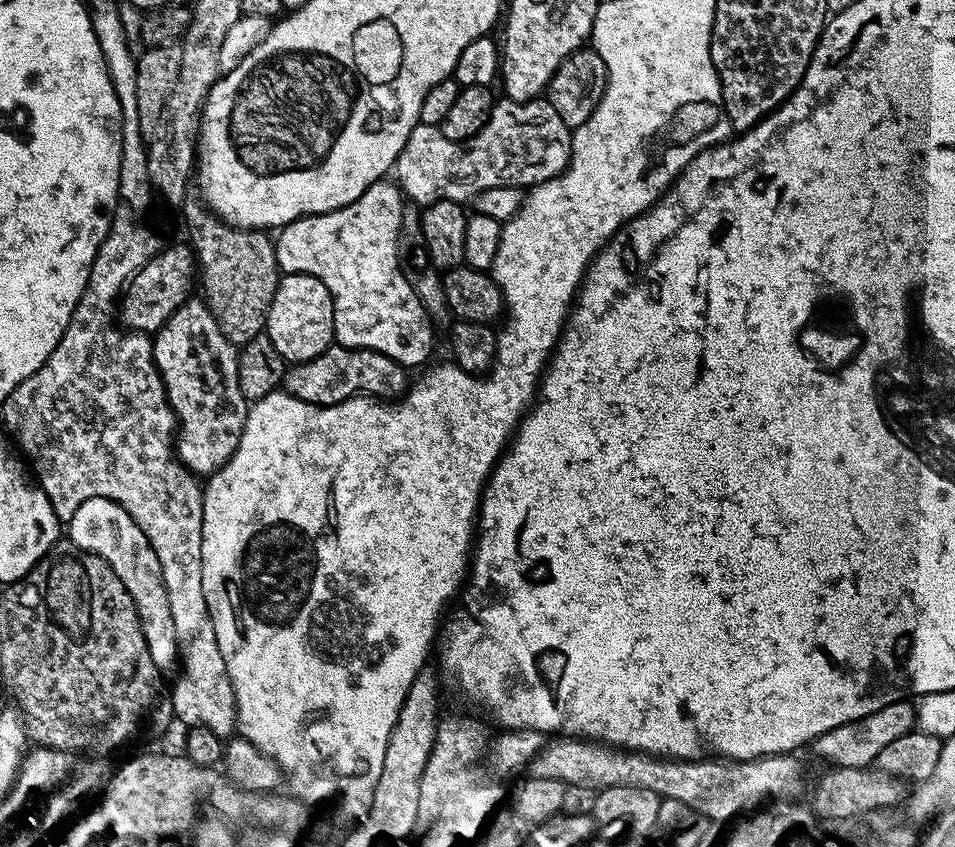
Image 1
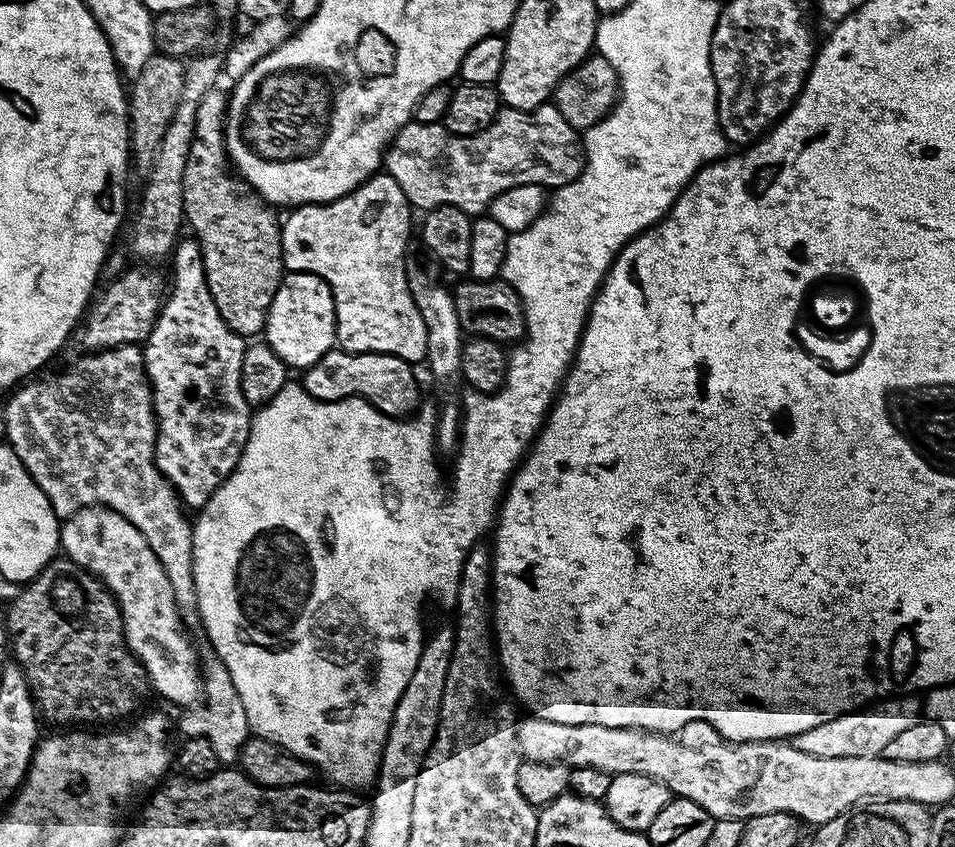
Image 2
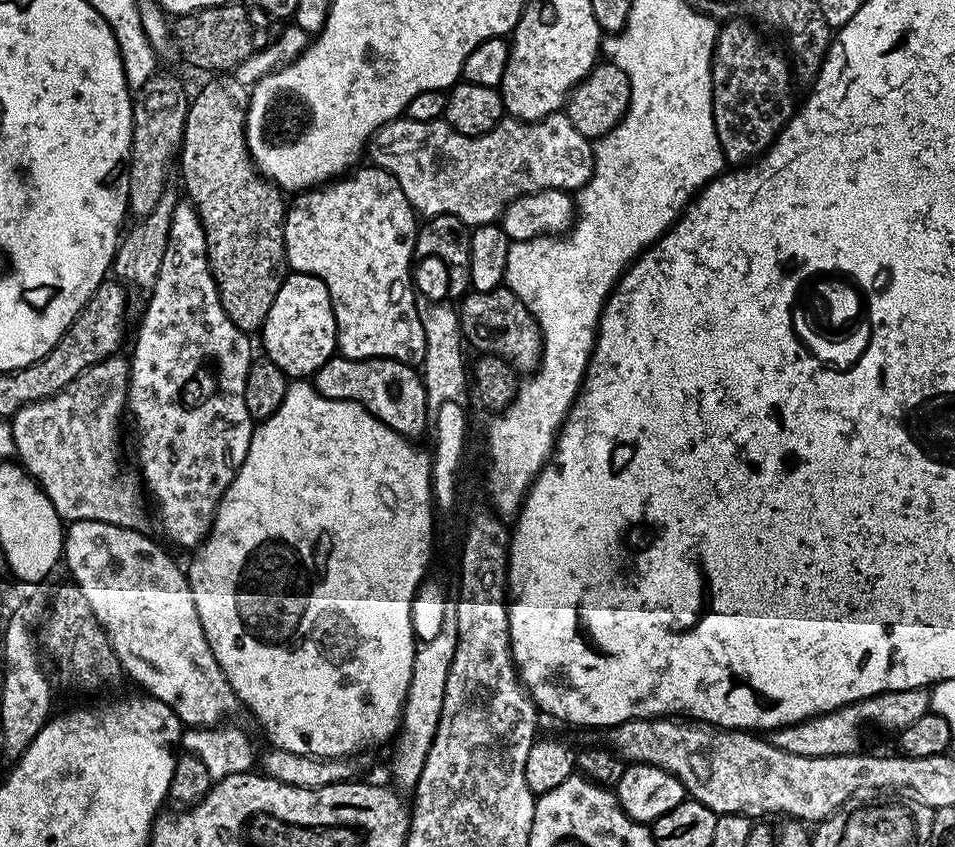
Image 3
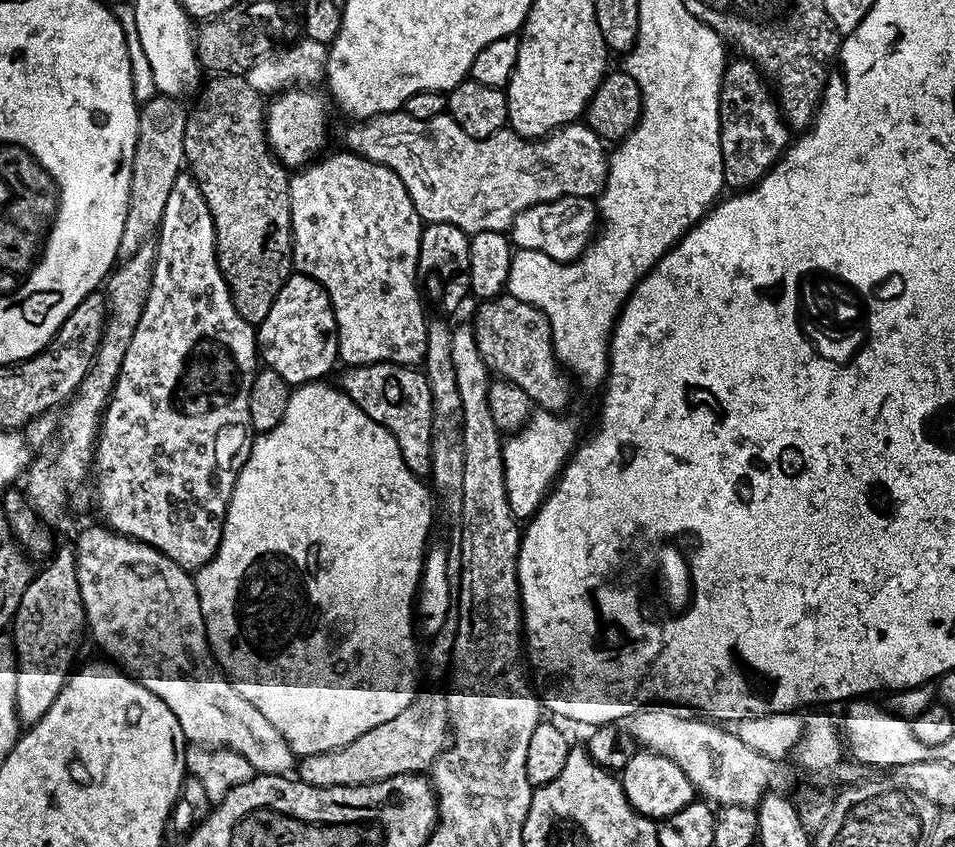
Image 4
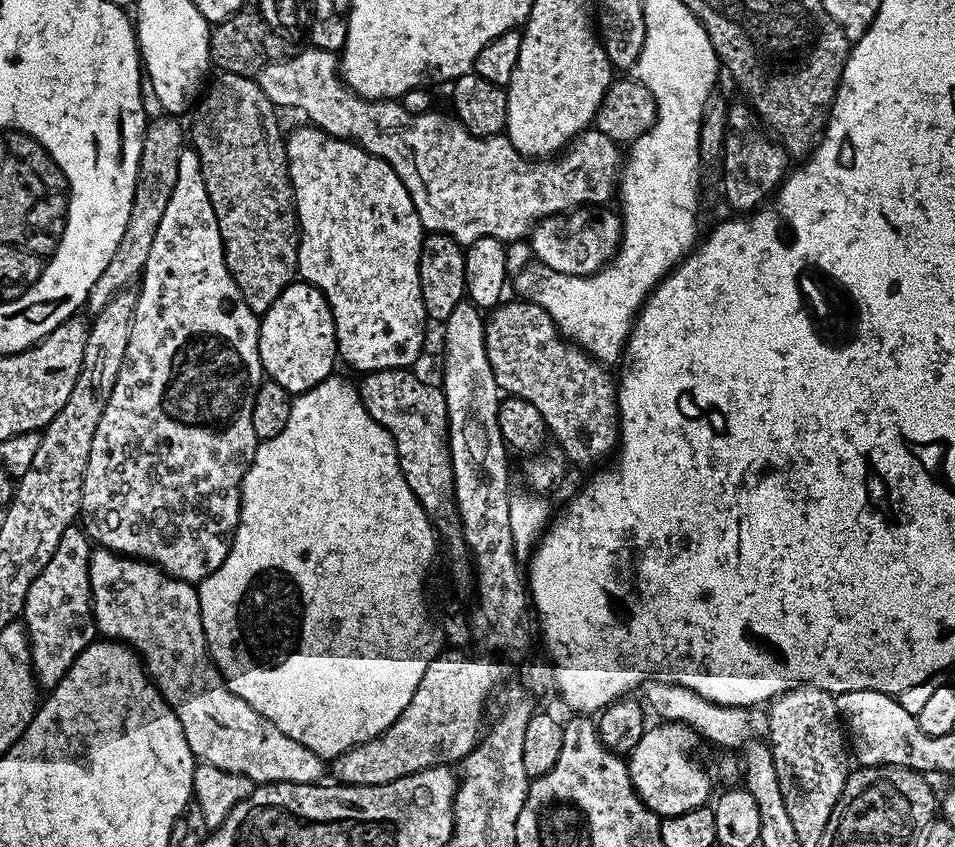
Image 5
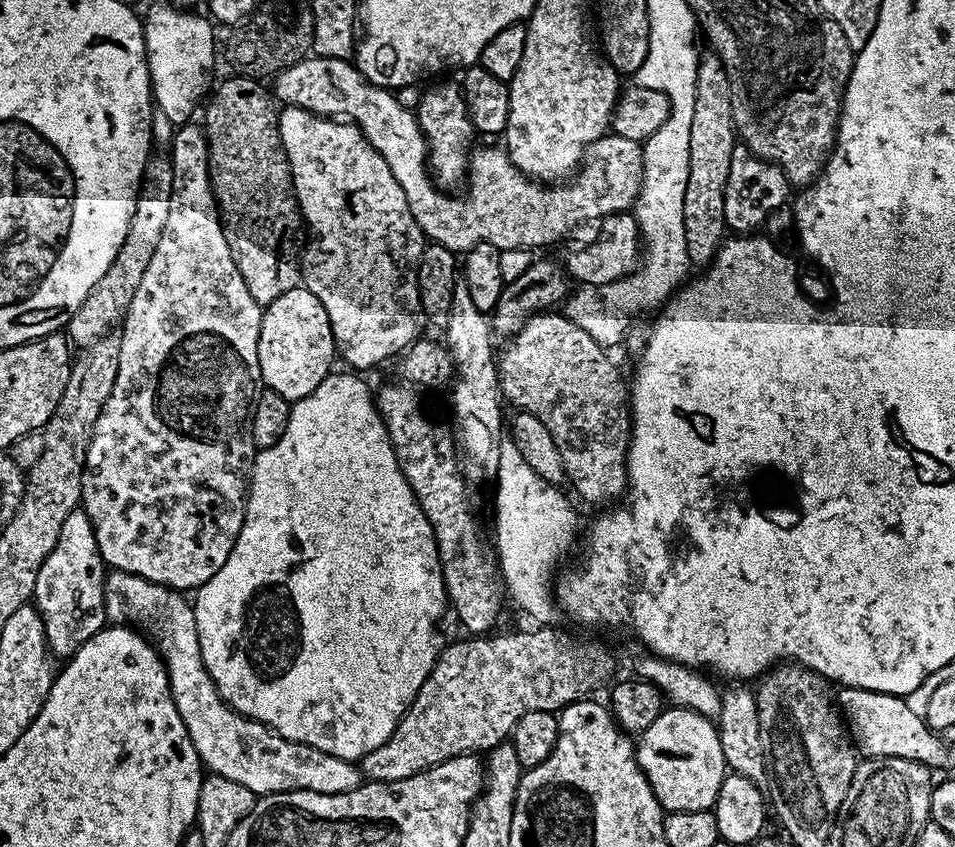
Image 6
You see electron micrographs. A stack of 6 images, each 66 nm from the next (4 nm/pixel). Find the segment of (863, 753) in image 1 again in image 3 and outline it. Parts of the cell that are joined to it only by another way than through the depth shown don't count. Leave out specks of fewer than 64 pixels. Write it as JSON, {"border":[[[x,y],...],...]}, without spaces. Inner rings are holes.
{"border":[[[928,688],[914,690],[894,690],[872,696],[869,700],[859,700],[857,704],[847,704],[826,712],[822,716],[814,716],[803,720],[800,724],[791,724],[785,728],[777,728],[771,733],[770,743],[799,756],[841,756],[861,751],[860,731],[863,728],[881,728],[884,732],[899,734],[905,732],[918,718],[930,711],[928,707]]]}

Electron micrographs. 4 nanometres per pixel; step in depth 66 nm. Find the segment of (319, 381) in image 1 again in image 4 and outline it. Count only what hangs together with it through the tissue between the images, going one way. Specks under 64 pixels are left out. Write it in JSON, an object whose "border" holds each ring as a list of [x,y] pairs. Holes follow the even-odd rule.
{"border":[[[358,364],[343,369],[338,387],[374,422],[378,422],[398,442],[402,458],[411,472],[424,478],[432,471],[432,404],[429,377],[406,364]],[[419,371],[419,372],[416,372]]]}

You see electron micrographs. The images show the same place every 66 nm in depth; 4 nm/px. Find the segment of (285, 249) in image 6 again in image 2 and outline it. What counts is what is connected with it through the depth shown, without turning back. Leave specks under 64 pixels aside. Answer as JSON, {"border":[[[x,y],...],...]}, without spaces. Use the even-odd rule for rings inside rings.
{"border":[[[213,90],[202,98],[196,115],[194,138],[190,142],[190,158],[186,158],[186,175],[182,178],[184,218],[187,227],[192,227],[191,235],[200,244],[206,286],[210,286],[210,294],[214,298],[214,306],[218,306],[218,314],[222,314],[222,322],[226,322],[234,334],[256,338],[263,333],[270,302],[274,302],[274,294],[278,294],[278,286],[286,275],[280,241],[282,224],[279,219],[276,221],[272,213],[275,211],[265,201],[251,191],[239,192],[236,189],[237,181],[228,177],[230,161],[224,147],[224,121],[227,115],[228,96],[225,93]]]}

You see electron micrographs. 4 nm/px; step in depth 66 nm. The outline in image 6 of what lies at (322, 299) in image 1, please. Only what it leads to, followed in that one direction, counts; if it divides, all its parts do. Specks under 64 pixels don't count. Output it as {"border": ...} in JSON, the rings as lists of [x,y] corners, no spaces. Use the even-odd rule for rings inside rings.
{"border":[[[297,286],[294,290],[286,290],[282,298],[274,298],[263,309],[260,318],[260,337],[258,338],[258,366],[260,367],[261,381],[271,391],[282,394],[289,402],[295,402],[306,398],[333,371],[332,359],[337,359],[336,343],[330,326],[330,318],[326,314],[326,306],[310,294],[310,290],[303,286]]]}

